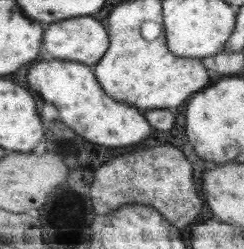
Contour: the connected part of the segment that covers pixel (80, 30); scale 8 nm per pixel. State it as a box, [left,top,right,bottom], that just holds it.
[43,16,110,66]

